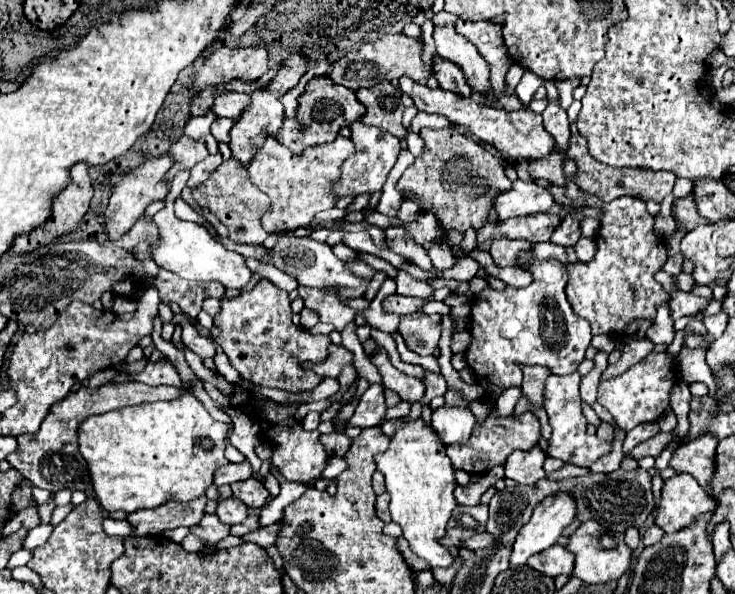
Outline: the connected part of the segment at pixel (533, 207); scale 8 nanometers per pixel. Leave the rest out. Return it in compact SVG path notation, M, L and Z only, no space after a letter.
M517 179L513 187L505 193L501 193L495 199L495 207L499 213L499 219L511 219L521 215L533 215L533 213L545 213L553 205L553 195L535 183L525 183Z

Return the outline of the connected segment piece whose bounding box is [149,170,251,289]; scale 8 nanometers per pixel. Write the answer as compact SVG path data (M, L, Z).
M181 170L176 174L165 198L165 207L153 217L155 225L159 229L159 239L157 239L157 243L151 245L149 255L161 269L167 269L167 271L171 271L171 273L175 273L183 279L189 279L189 281L217 281L217 283L225 285L227 289L243 289L251 279L251 271L245 267L245 257L241 257L235 251L227 251L199 223L181 221L181 219L175 217L174 200L180 196L189 176L189 170Z

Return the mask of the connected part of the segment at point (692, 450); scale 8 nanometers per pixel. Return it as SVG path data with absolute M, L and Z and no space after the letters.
M701 433L691 443L685 443L683 447L677 447L673 451L673 457L669 461L669 467L677 473L689 473L697 479L697 483L707 489L707 485L713 479L715 473L715 449L717 449L719 437L711 433Z

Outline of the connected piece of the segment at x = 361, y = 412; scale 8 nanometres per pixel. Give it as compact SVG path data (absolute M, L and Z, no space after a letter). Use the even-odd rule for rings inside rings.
M371 383L357 405L355 415L349 419L349 427L351 425L359 425L361 429L375 427L377 423L383 421L385 409L387 409L387 405L385 405L385 397L383 397L383 387L379 383Z

